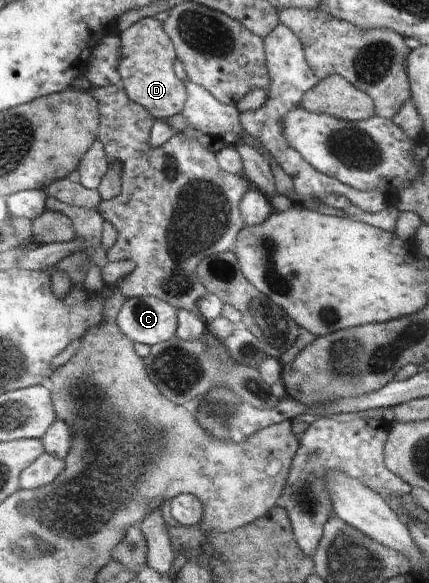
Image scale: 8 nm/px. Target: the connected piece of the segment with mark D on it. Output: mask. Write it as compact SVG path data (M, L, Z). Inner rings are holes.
M143 17L118 36L122 53L117 70L126 97L142 106L154 120L180 114L187 91L185 84L175 76L174 64L177 57L161 22L153 17Z

